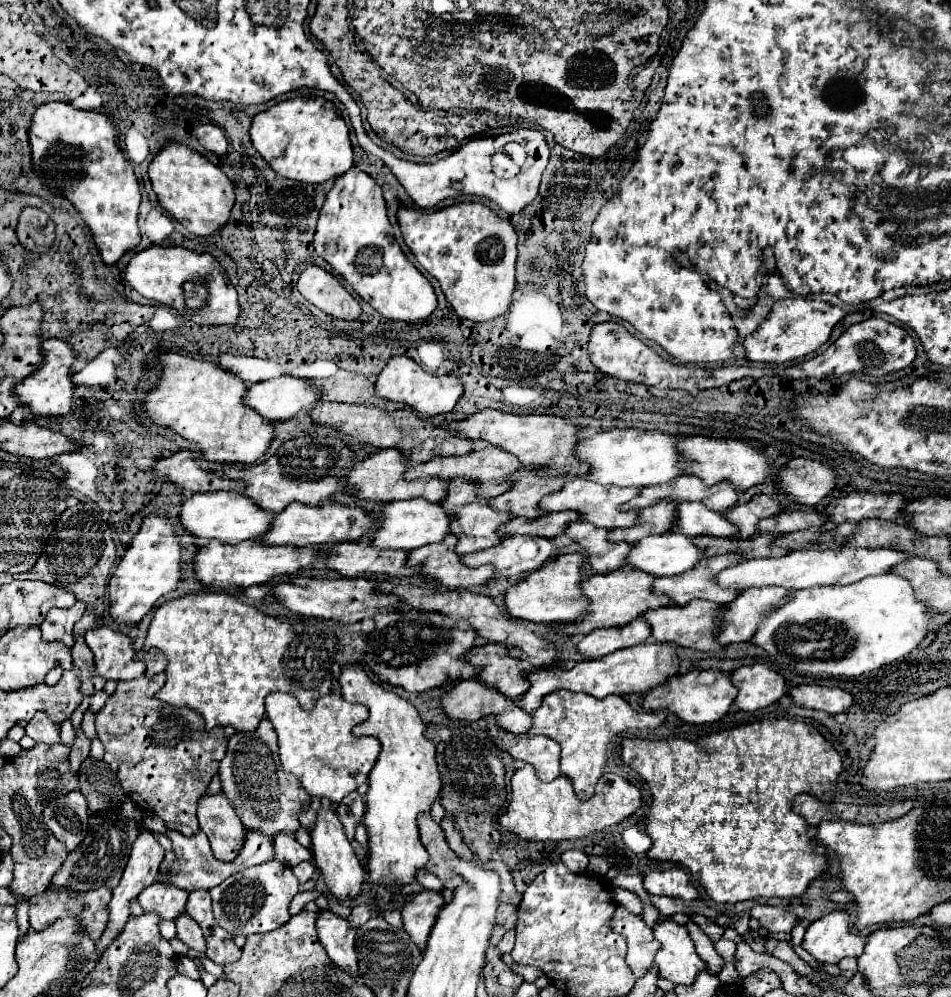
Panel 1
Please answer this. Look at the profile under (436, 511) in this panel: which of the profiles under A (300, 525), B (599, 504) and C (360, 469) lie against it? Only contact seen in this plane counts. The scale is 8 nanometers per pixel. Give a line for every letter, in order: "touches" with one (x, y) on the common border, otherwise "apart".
A: touches (376, 525)
B: apart
C: touches (413, 498)

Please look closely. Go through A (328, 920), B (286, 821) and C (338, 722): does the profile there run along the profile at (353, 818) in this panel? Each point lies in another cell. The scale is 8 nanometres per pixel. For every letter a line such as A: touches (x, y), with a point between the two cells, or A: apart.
A: apart
B: apart
C: touches (345, 796)

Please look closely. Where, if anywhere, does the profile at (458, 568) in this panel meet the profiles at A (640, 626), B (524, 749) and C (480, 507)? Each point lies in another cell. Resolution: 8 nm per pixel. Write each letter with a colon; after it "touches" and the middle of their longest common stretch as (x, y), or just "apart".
A: apart
B: apart
C: touches (455, 545)

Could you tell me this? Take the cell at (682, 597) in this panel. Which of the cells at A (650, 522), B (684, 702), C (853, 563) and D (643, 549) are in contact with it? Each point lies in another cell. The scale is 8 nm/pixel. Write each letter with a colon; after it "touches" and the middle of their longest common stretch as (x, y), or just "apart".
A: apart
B: apart
C: touches (723, 570)
D: touches (682, 571)

